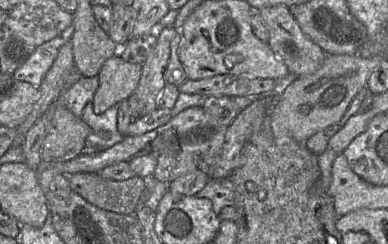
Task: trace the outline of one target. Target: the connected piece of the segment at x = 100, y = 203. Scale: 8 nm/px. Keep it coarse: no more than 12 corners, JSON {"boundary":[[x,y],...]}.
{"boundary":[[98,173],[68,177],[92,205],[135,214],[144,178],[112,180]]}

